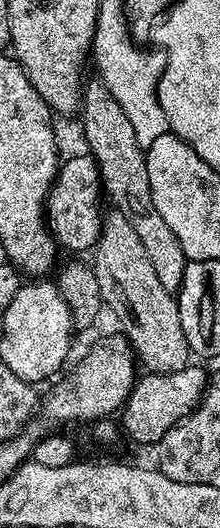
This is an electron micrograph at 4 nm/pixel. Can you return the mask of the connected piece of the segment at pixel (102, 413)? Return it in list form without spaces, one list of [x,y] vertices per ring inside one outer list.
[[[125,336],[98,341],[82,357],[82,362],[44,397],[44,409],[54,421],[90,421],[97,423],[117,414],[126,404],[136,380],[134,349]]]

